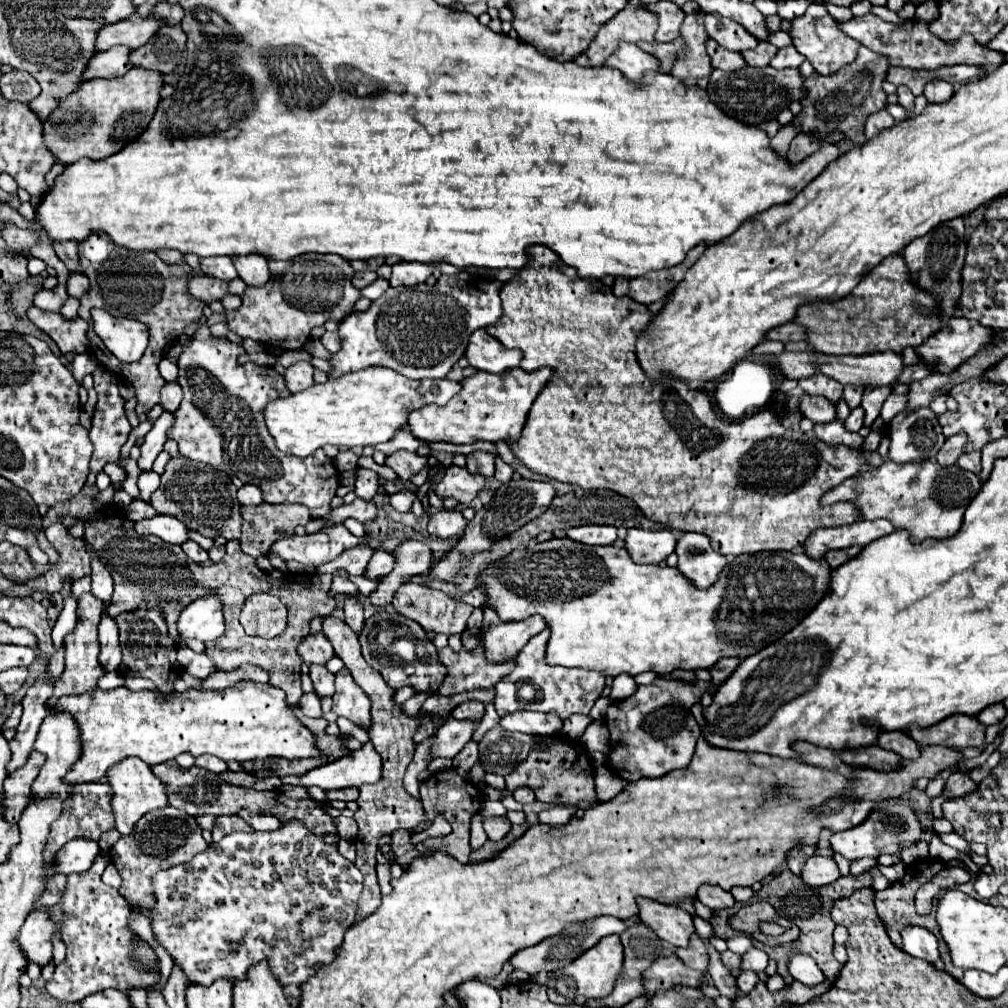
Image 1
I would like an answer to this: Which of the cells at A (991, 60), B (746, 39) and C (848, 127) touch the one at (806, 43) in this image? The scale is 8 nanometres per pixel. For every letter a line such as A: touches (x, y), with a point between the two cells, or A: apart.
A: touches (848, 35)
B: apart
C: touches (840, 67)

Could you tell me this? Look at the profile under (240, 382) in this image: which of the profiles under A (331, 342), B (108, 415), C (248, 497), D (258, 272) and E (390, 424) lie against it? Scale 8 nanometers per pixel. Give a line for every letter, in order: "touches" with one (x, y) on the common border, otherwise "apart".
A: apart
B: apart
C: touches (259, 488)
D: apart
E: touches (273, 436)

